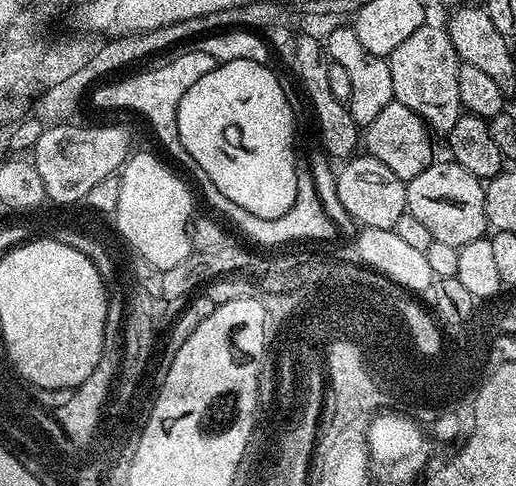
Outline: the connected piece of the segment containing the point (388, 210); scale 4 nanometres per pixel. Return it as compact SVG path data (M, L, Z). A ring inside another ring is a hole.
M360 152L351 160L345 161L336 174L338 198L343 208L361 227L391 230L406 212L406 184L382 160L372 157L367 152Z

